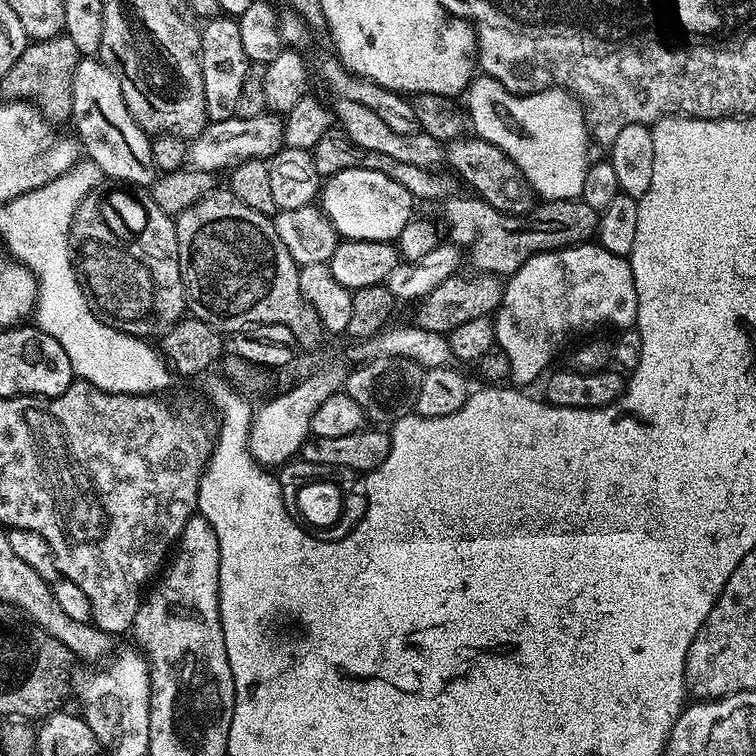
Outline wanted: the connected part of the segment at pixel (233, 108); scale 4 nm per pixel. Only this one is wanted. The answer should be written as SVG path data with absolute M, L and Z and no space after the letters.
M221 14L209 19L199 29L200 65L202 66L202 86L206 90L206 114L209 121L230 120L238 110L238 98L242 95L242 82L250 63L242 46L242 30L239 19Z

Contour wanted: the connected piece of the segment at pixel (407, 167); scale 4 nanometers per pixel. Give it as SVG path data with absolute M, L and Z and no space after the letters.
M333 126L330 130L326 130L326 134L322 134L322 138L318 138L318 142L310 151L314 158L314 170L318 170L321 178L327 178L338 174L339 171L351 168L374 170L401 183L417 201L440 200L439 202L447 202L459 193L456 192L459 188L462 188L461 181L451 171L438 172L440 170L433 170L431 167L423 168L411 165L410 162L397 162L387 154L378 154L374 150L362 150L362 146L349 140L339 126Z

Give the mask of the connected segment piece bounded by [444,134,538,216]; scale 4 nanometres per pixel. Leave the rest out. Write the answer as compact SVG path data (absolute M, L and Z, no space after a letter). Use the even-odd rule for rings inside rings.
M465 134L459 136L457 140L447 141L444 144L444 160L447 167L467 187L469 184L476 191L473 193L479 199L494 206L497 212L509 212L518 216L522 212L530 211L537 203L537 193L530 181L522 174L522 170L518 170L515 159L509 156L505 149L481 140L475 134Z

